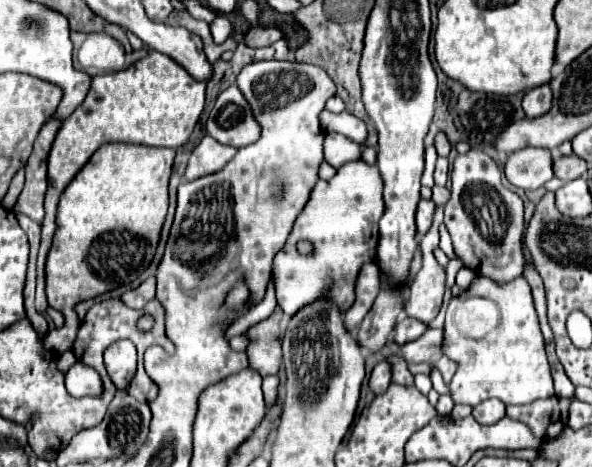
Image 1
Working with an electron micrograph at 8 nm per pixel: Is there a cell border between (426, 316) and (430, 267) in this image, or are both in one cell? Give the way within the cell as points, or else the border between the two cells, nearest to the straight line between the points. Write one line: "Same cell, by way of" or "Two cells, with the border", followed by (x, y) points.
Same cell, by way of (430, 292)

